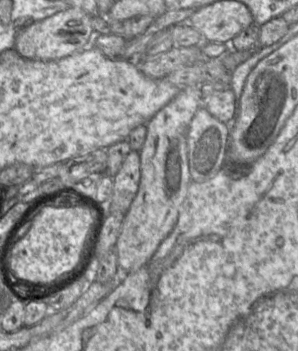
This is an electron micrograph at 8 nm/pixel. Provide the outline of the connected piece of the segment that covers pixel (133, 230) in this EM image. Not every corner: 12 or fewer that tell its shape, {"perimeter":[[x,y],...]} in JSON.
{"perimeter":[[180,93],[146,124],[139,189],[115,245],[144,266],[191,182],[188,129],[204,100]]}

